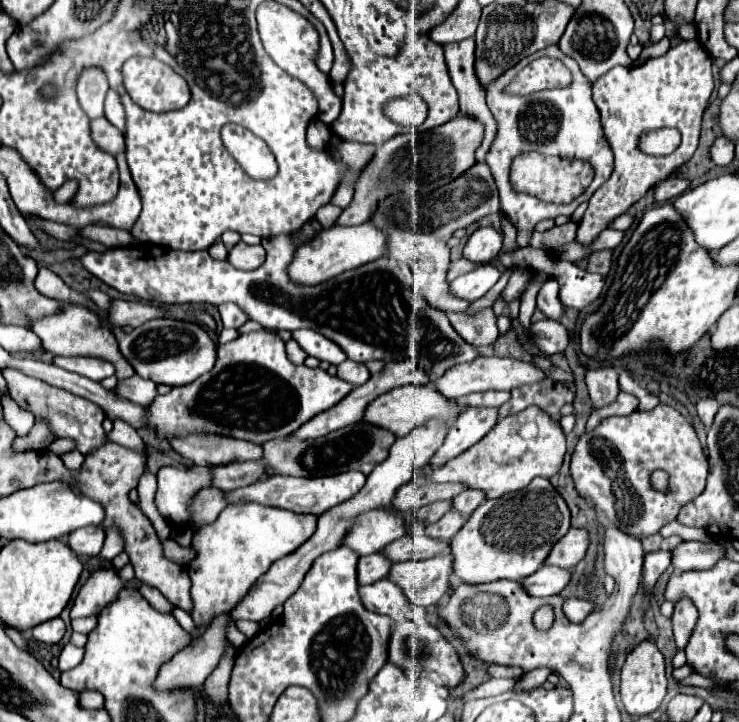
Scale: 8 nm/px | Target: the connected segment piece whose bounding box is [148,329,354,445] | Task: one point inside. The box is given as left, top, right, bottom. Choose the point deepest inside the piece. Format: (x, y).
(254, 393)

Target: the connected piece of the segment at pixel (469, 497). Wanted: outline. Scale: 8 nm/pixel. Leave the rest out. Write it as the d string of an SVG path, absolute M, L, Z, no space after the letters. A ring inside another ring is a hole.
M466 489L462 491L458 497L454 497L454 509L460 511L462 515L470 517L474 513L474 509L484 503L484 491L476 491L476 489Z

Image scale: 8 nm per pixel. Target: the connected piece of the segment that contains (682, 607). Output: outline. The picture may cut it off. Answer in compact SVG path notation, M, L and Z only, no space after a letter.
M680 599L674 605L674 615L672 615L672 625L674 625L674 639L678 649L684 649L688 643L688 637L696 625L698 611L690 599Z

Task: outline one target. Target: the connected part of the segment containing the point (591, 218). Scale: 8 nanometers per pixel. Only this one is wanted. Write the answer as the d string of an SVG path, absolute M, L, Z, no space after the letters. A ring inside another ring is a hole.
M682 41L676 47L670 47L662 57L650 59L640 67L614 67L592 85L594 103L602 115L604 135L614 151L614 173L592 195L590 205L578 223L576 241L580 245L590 247L618 215L626 213L650 189L692 159L698 147L702 113L712 89L712 59L700 41ZM662 127L676 127L682 133L678 149L666 157L654 157L640 151L640 135Z

